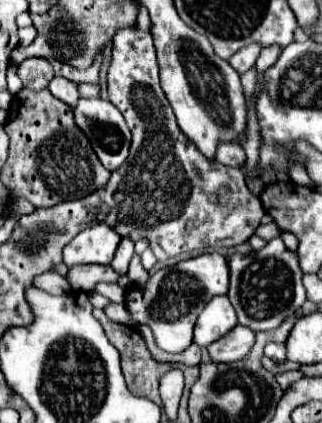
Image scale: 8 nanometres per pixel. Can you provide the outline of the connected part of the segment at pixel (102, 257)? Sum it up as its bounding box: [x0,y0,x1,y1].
[64,224,120,268]

